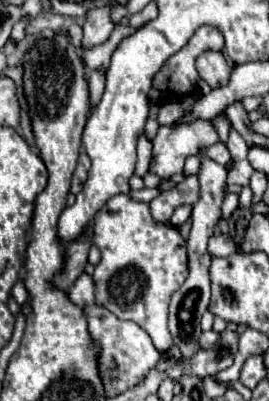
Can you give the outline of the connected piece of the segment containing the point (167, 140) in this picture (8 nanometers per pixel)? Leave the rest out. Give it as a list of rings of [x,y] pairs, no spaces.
[[[193,120],[179,126],[159,126],[153,140],[151,172],[169,180],[183,170],[187,156],[197,156],[211,144],[219,142],[217,128],[211,120]]]

